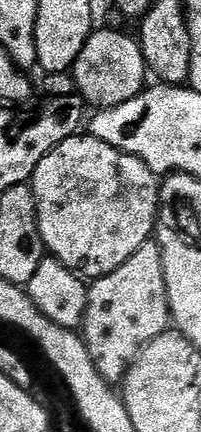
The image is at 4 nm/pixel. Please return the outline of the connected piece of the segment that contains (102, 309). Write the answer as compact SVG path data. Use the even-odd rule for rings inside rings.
M148 240L113 272L90 283L87 311L83 317L81 337L101 376L108 384L122 383L127 369L157 336L168 333L172 325L171 309L167 303L165 272L161 268L159 243Z

